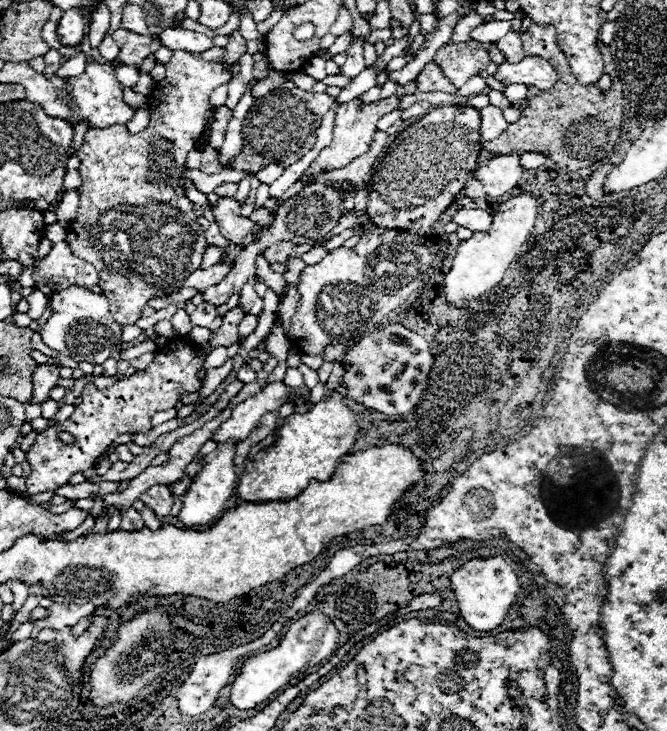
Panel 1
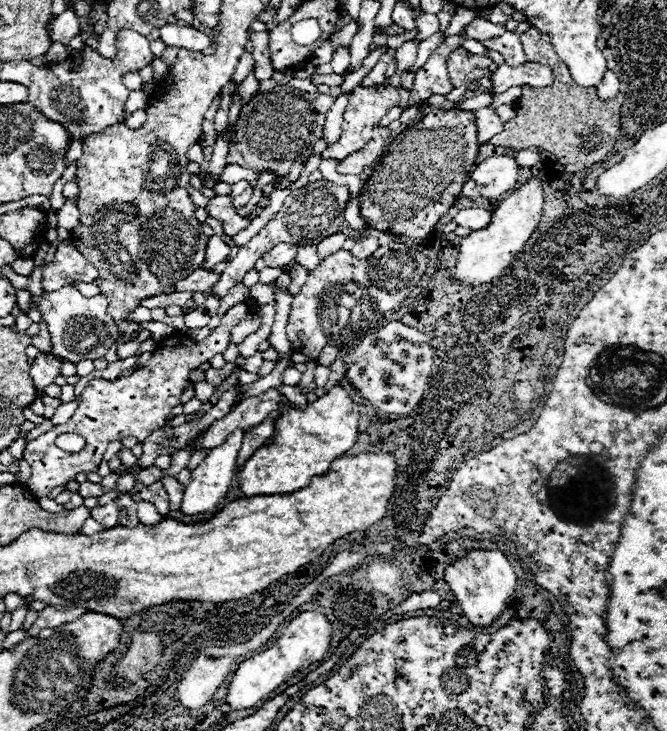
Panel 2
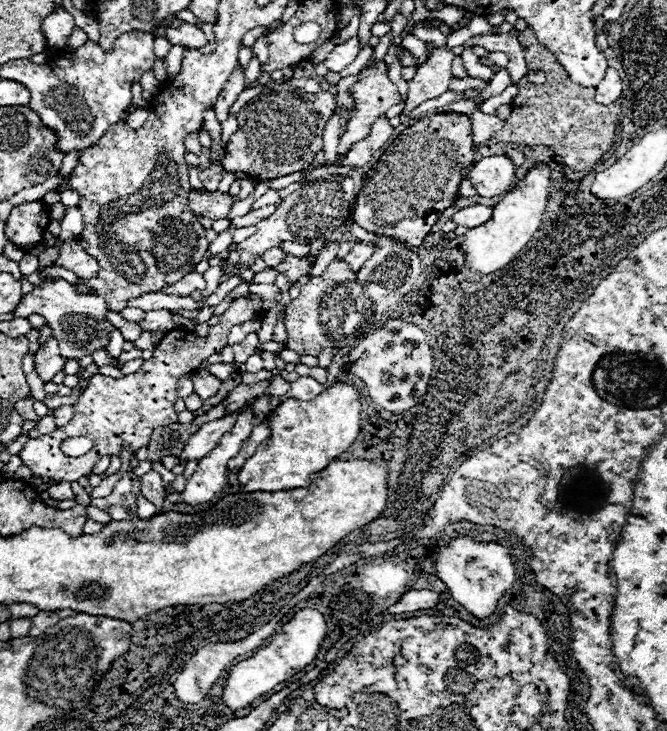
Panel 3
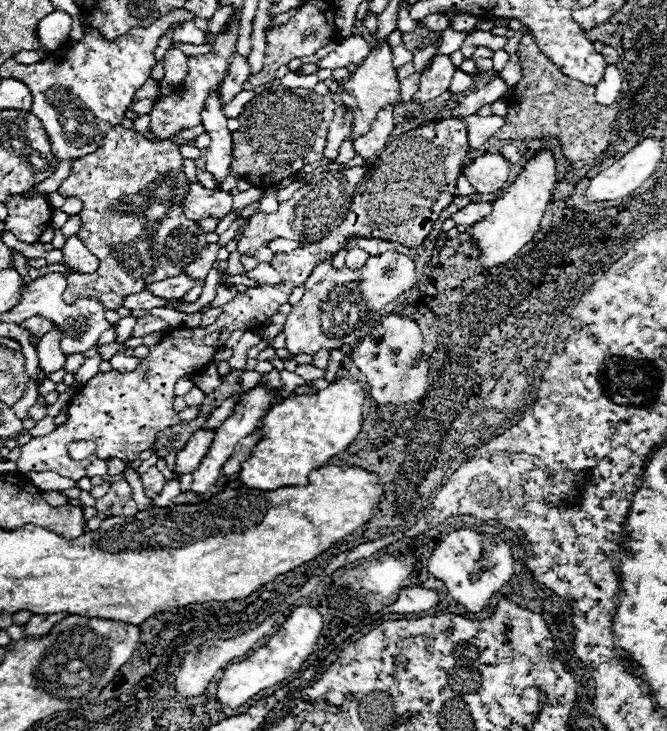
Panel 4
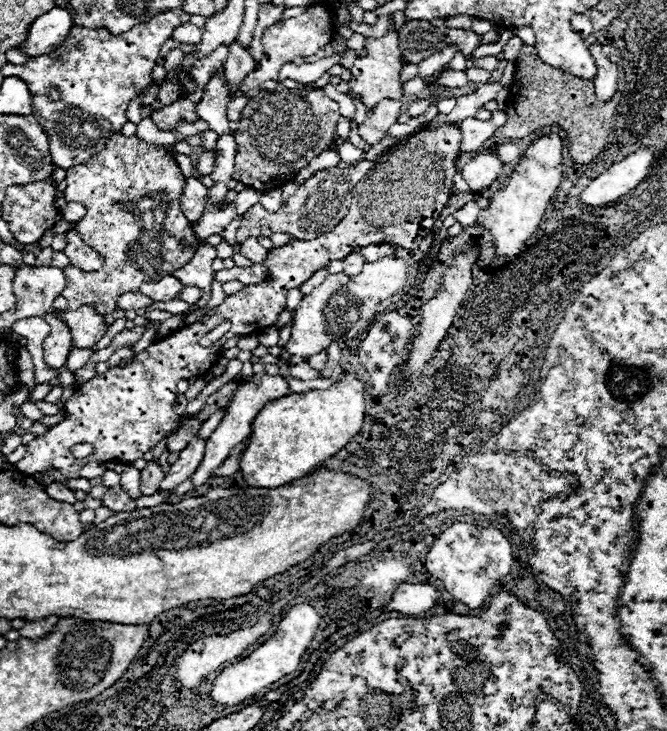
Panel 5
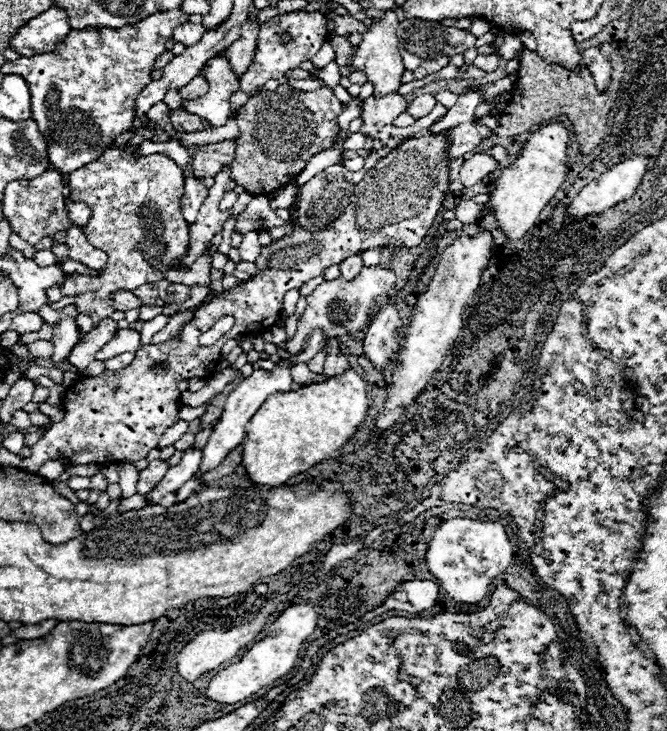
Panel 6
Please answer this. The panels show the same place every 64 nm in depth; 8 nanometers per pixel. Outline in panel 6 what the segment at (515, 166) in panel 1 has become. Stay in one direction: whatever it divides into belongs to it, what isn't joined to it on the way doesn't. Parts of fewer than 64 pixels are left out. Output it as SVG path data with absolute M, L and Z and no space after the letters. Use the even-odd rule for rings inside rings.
M472 154L460 170L460 182L464 186L472 186L476 182L480 182L484 176L488 176L490 172L494 172L498 168L498 162L494 158L490 158L488 154Z

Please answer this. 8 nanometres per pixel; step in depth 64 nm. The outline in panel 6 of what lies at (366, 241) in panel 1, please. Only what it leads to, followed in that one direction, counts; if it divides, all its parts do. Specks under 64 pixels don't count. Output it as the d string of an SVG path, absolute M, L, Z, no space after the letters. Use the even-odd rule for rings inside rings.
M360 254L350 256L350 258L346 258L346 260L340 264L340 276L342 276L342 278L346 278L346 280L356 278L356 276L358 276L358 272L360 272L362 268L364 268L364 262L362 262Z

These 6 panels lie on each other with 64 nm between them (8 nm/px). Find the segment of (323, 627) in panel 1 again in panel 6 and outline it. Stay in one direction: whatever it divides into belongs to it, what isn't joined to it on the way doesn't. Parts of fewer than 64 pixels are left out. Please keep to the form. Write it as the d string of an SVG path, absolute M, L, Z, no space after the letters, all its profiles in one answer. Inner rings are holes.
M296 604L296 606L290 606L286 608L276 620L274 624L270 626L268 630L268 636L262 638L260 642L256 642L244 656L240 662L220 670L208 684L206 688L206 696L210 700L216 700L220 704L234 704L234 702L240 702L252 694L256 694L260 688L268 686L270 682L278 680L280 676L288 674L296 660L298 660L298 650L302 646L302 642L314 632L316 628L316 620L318 620L318 614L314 612L312 606L308 604Z

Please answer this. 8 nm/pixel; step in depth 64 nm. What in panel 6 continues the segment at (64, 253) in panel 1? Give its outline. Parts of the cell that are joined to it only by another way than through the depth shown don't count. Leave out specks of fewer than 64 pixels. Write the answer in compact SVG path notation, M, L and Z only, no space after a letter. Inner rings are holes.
M72 226L68 232L66 232L66 246L68 246L68 256L76 262L82 262L94 270L98 268L104 268L106 266L106 260L108 260L108 254L104 250L98 250L94 248L80 226Z

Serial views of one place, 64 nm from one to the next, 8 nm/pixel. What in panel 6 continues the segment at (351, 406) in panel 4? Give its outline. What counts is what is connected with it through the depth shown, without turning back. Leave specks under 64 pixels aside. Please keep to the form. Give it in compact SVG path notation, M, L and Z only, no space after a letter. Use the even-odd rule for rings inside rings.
M348 368L340 376L324 376L320 382L312 382L292 392L282 392L270 396L254 414L254 418L246 426L246 442L242 442L242 466L246 476L254 484L266 486L280 486L288 478L306 472L314 464L326 460L332 452L342 448L348 438L360 428L368 414L368 396L366 396L366 382L358 376L354 368Z

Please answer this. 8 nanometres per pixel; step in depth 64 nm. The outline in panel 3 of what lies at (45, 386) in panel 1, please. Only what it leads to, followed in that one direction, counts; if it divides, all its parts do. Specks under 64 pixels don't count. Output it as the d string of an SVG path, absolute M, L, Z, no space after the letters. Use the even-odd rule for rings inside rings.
M48 336L36 352L36 372L44 382L50 382L52 376L64 368L64 362L66 360L58 354L58 340L54 336Z

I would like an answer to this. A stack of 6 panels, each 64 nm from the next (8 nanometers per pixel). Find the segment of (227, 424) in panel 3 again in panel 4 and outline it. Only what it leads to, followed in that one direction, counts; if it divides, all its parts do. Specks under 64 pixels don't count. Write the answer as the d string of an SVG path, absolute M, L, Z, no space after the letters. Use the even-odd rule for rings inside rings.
M198 430L192 434L192 438L186 442L186 446L178 452L176 458L176 468L174 468L174 480L180 478L182 474L194 472L198 468L198 464L202 462L202 458L206 456L212 438L214 438L216 430Z

